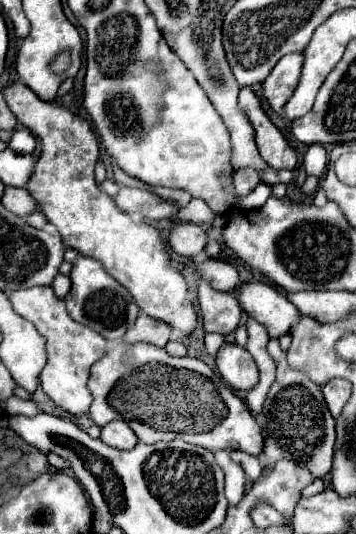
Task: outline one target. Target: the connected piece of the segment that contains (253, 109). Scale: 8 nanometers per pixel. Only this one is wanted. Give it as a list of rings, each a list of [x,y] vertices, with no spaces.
[[[243,88],[239,92],[239,108],[247,114],[247,120],[255,130],[255,144],[261,158],[271,168],[293,170],[297,166],[297,154],[289,148],[283,134],[265,116],[259,98],[253,94],[251,88]]]

